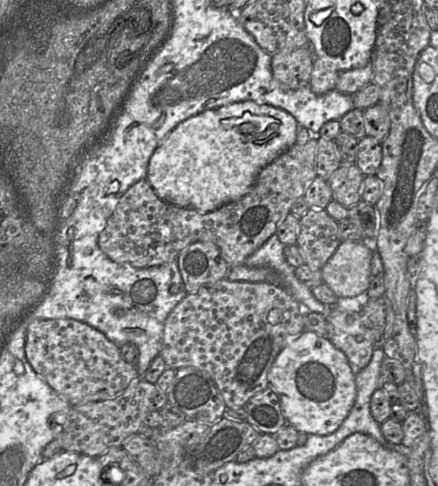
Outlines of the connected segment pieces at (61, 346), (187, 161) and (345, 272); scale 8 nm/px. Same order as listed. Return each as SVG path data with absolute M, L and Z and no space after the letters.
M73 319L33 320L26 332L25 355L35 372L71 406L114 398L141 378L136 366L123 359L120 347L94 327Z
M237 102L178 124L151 156L146 179L167 203L208 213L241 199L250 192L262 169L295 144L304 145L311 138L307 129L280 108Z
M343 241L322 267L322 279L338 298L351 298L367 292L373 251L369 244Z

